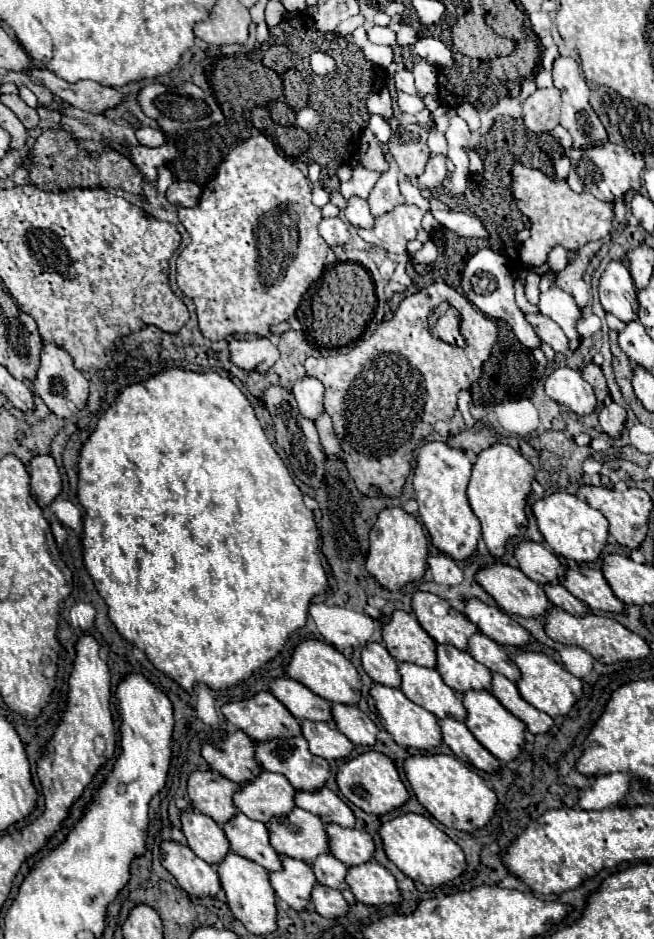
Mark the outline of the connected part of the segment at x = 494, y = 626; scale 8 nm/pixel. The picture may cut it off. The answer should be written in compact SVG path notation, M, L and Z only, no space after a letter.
M465 598L463 614L479 628L481 634L493 638L499 644L525 646L529 642L529 632L525 628L521 628L497 606L489 606L479 598Z

